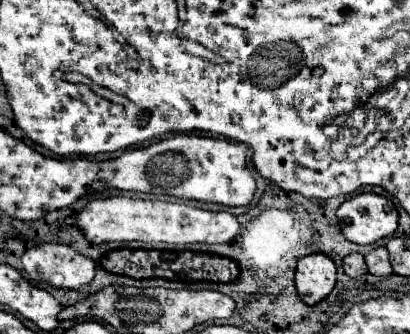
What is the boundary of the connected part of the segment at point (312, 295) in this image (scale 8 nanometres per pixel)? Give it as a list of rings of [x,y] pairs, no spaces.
[[[326,254],[304,256],[296,266],[296,290],[306,304],[318,304],[336,286],[336,264]]]

